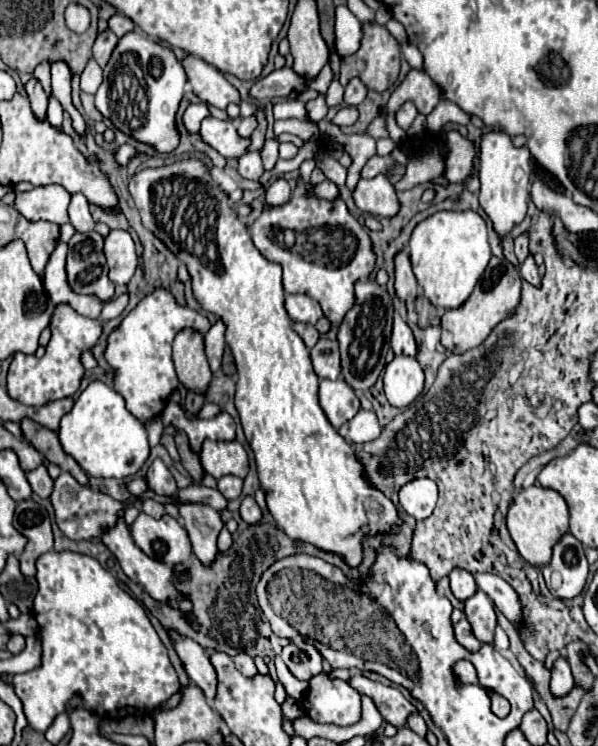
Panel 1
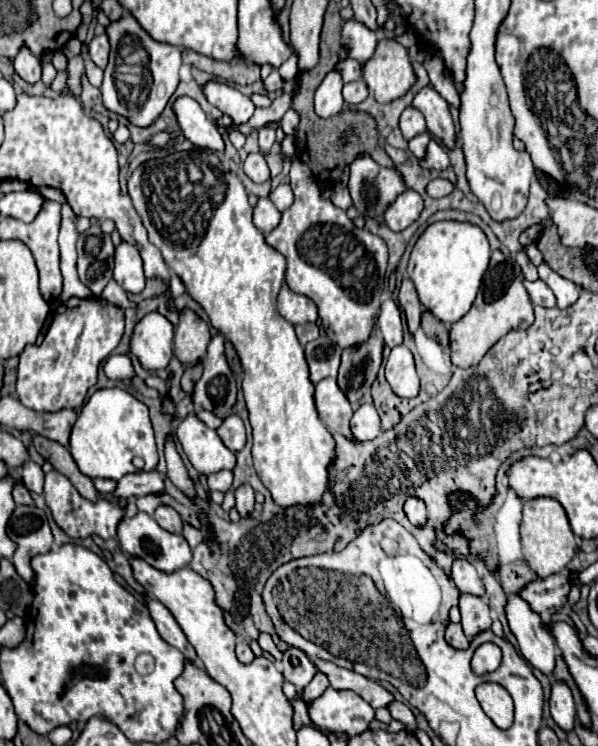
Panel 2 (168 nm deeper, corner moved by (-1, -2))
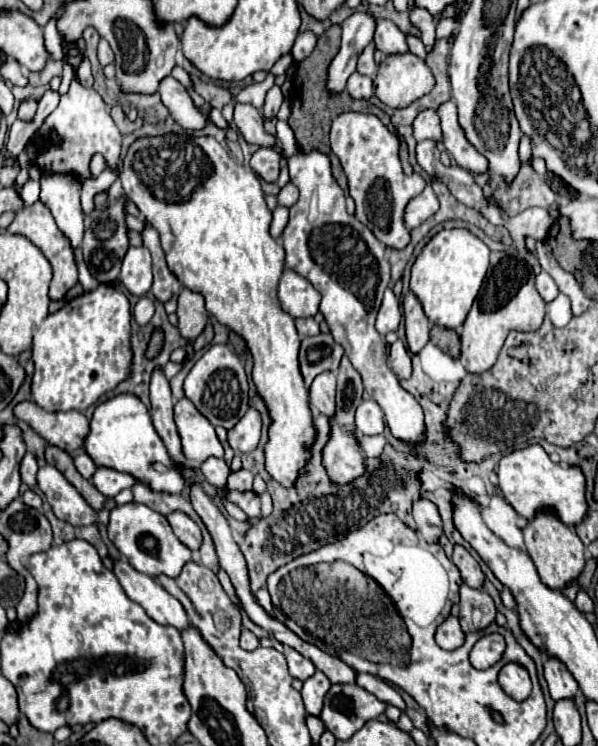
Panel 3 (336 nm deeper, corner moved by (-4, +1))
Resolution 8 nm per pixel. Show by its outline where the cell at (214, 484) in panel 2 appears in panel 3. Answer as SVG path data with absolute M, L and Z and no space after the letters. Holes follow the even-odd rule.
M207 459L203 465L201 465L201 473L205 475L205 479L213 485L213 487L219 487L223 489L227 485L227 477L229 477L229 465L223 461L223 459Z

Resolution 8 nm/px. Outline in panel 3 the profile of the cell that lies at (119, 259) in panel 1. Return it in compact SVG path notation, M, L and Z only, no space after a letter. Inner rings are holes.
M129 247L119 275L129 293L143 297L151 289L151 253L145 247Z

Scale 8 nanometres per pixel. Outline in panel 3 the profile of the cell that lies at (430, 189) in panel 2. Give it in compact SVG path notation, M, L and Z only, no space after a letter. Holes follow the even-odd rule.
M343 113L331 125L330 146L339 157L347 177L351 197L355 199L355 217L367 225L373 235L387 247L401 249L409 243L409 229L403 225L403 209L407 201L425 189L425 179L419 173L405 175L399 163L399 139L375 115Z

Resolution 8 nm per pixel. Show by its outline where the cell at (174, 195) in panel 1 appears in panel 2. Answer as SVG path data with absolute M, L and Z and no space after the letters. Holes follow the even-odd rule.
M192 148L188 152L172 152L164 158L154 158L154 160L148 160L144 164L140 164L132 176L128 178L128 194L134 202L134 208L138 212L138 216L142 218L142 224L146 226L148 230L148 236L150 236L150 242L158 246L158 250L162 252L162 258L166 260L166 264L180 276L180 280L184 282L186 286L186 292L204 308L204 312L208 314L212 326L226 334L226 338L234 344L238 356L240 356L240 362L242 362L242 368L244 368L244 382L242 382L242 390L244 390L244 400L246 400L246 408L250 412L250 424L252 424L252 432L254 432L254 450L252 450L252 458L254 458L254 468L262 480L262 484L270 490L272 498L276 504L280 506L292 506L292 504L314 504L318 500L322 500L322 492L326 490L326 464L330 464L330 460L334 458L334 438L332 434L326 430L326 426L320 422L318 414L316 414L316 406L314 406L314 384L310 382L308 378L308 368L306 368L306 358L304 358L304 348L300 346L296 334L294 334L294 326L284 320L278 310L276 310L276 296L280 292L280 286L284 282L284 272L286 272L286 260L284 256L274 250L272 246L266 244L264 240L264 234L254 226L252 222L252 206L248 204L248 192L242 184L242 180L232 174L232 172L224 172L220 168L220 160L214 152L208 152L208 150L202 150L202 148Z

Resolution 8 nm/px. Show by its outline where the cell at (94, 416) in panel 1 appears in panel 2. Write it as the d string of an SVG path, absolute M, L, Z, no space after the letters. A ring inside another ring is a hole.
M120 388L96 390L80 410L78 420L72 428L70 452L80 472L90 478L120 480L126 474L138 472L138 468L132 464L136 456L140 456L146 462L144 470L154 470L158 466L158 452L152 424L148 418L148 408L126 390Z

